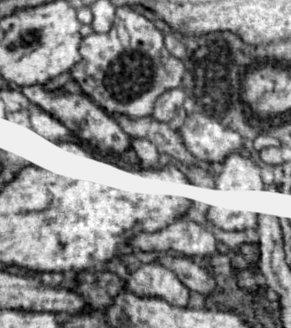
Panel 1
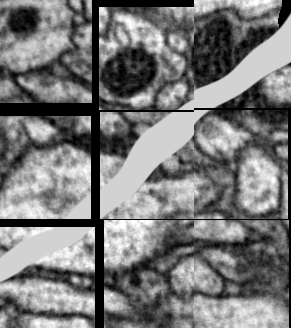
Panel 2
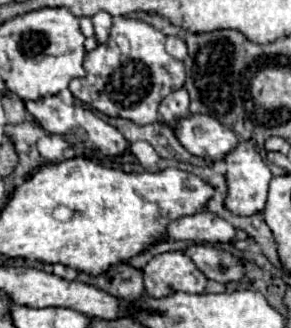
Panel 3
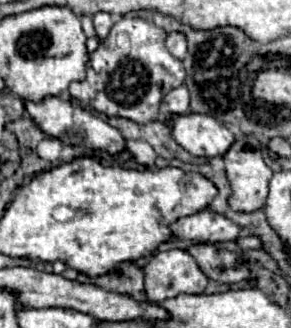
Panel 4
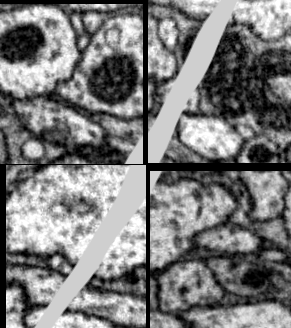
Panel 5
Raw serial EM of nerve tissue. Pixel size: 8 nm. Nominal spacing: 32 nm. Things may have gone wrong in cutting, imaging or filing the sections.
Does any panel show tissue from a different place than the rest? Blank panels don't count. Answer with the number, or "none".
none

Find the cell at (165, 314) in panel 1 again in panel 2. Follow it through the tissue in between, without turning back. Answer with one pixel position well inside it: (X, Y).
(214, 322)

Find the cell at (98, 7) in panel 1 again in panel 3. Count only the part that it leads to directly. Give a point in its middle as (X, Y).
(103, 22)

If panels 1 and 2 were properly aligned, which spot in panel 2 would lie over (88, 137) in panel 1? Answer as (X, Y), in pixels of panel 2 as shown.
(82, 132)

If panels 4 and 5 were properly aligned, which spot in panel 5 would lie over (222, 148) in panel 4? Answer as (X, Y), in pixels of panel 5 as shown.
(236, 153)

